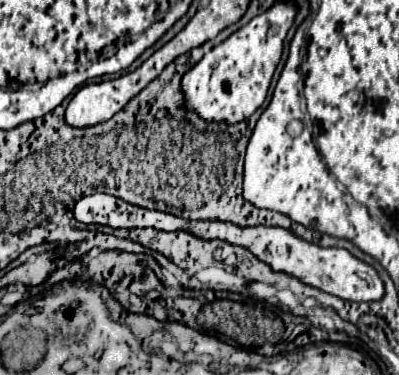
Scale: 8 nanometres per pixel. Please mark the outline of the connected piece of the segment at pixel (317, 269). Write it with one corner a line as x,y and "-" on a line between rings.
197,220
189,222
187,228
191,234
203,238
203,240
227,240
229,244
237,244
253,252
259,260
269,264
275,272
285,272
295,278
299,278
303,284
315,286
327,294
333,294
343,300
351,302
371,302
379,300
383,296
383,282
379,274
375,272
373,266
361,262
355,258
349,250
345,248
323,248
319,244
307,242
299,238
295,232
279,226
253,226
253,228
243,228
237,224
223,224
221,220

